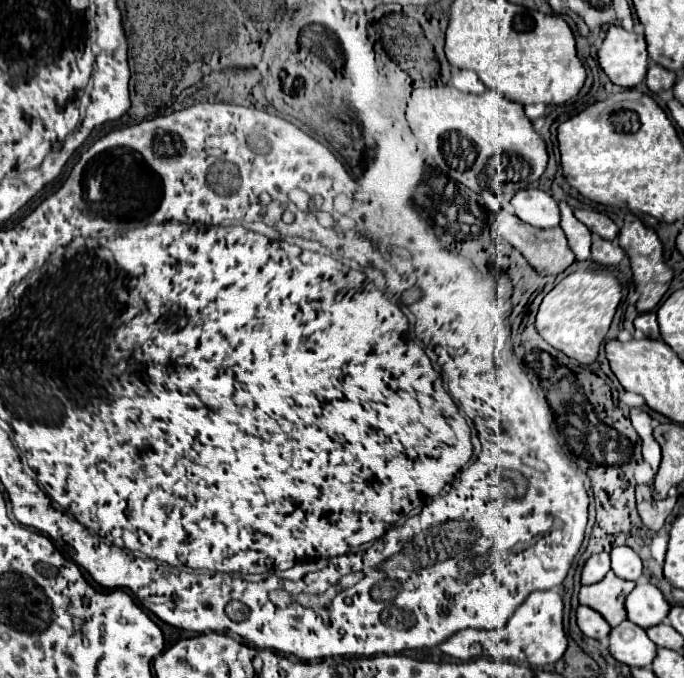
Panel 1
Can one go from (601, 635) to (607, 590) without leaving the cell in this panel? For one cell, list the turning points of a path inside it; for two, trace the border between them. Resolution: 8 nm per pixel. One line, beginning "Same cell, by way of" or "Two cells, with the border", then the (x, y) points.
Two cells, with the border (580, 605), (586, 605), (586, 607), (590, 607), (590, 609), (600, 613), (613, 628)

